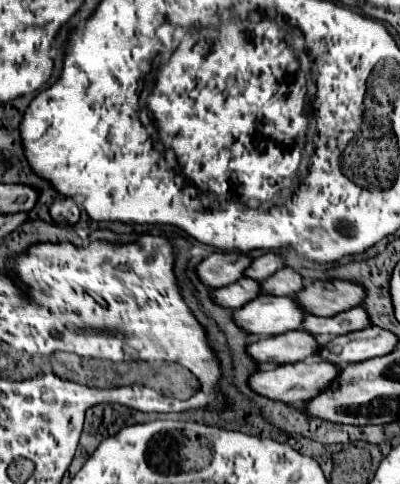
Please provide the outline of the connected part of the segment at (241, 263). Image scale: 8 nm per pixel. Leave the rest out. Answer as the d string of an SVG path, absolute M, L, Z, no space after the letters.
M215 252L209 254L197 268L199 278L213 286L213 288L223 288L227 284L233 284L243 278L245 268L251 266L251 256L243 252Z

